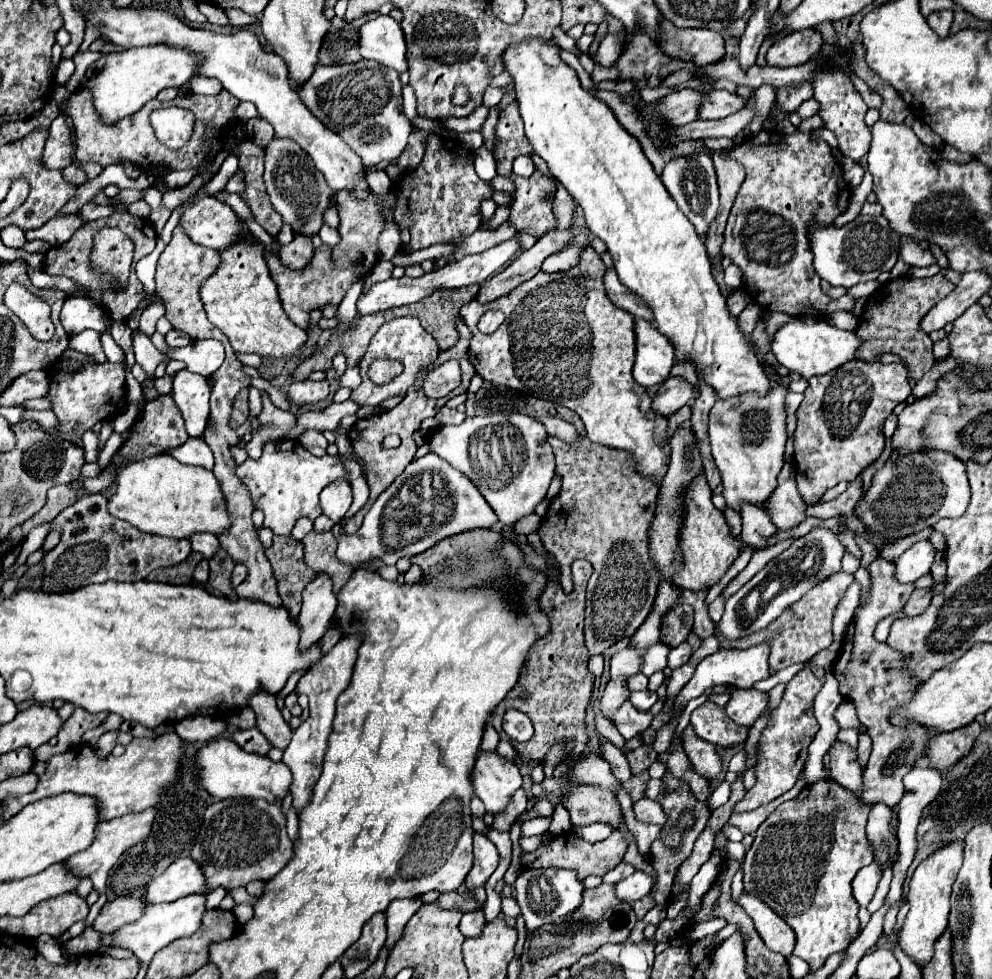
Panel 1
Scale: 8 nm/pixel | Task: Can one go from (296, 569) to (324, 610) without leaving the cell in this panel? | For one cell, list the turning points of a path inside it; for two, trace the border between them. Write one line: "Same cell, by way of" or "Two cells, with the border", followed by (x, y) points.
Two cells, with the border (296, 619), (301, 610), (301, 603), (303, 602), (303, 591), (312, 580), (315, 580), (317, 574)

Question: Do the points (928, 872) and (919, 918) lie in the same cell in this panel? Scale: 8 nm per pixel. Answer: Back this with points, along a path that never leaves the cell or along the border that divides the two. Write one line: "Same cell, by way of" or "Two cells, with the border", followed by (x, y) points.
Same cell, by way of (923, 895)

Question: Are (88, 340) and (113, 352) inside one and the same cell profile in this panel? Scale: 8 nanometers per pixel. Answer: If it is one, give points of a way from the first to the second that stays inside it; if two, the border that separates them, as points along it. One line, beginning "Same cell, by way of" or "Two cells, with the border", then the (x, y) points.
Two cells, with the border (100, 334), (100, 340), (102, 342), (102, 348), (104, 350), (105, 356), (107, 357), (107, 362)

